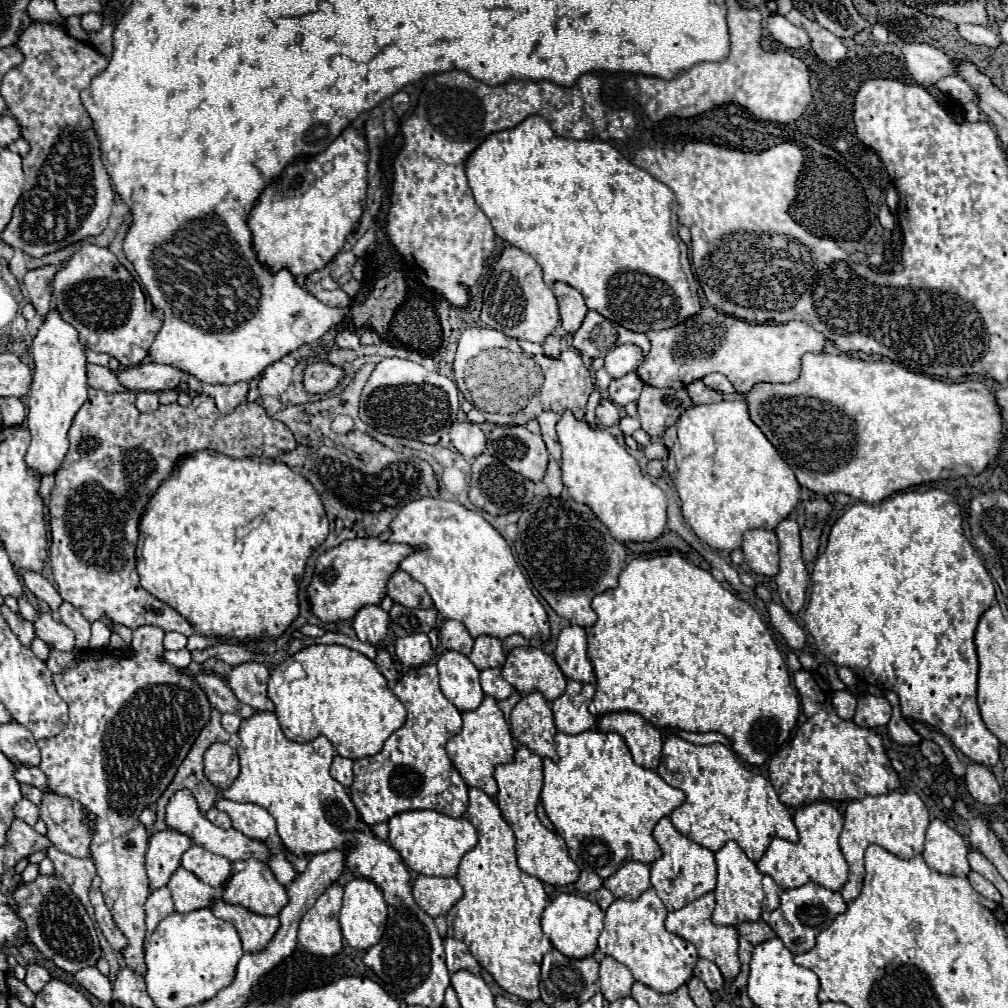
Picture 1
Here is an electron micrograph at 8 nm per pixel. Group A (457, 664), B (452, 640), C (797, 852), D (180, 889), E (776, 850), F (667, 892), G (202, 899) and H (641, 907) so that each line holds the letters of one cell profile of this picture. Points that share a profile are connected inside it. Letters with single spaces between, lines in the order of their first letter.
A
B
C E
D G
F
H

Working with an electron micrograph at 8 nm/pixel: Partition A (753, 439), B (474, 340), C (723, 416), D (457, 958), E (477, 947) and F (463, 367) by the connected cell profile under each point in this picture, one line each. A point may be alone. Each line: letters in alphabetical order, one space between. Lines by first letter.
A C
B F
D
E

